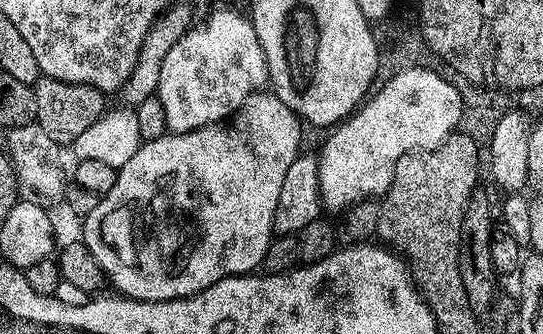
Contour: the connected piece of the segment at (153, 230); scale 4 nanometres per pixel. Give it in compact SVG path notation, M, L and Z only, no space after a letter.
M254 92L241 106L236 114L228 121L210 122L208 126L196 126L182 134L166 132L159 139L142 141L141 147L117 171L115 184L111 192L100 195L95 209L90 214L84 215L81 226L80 241L95 256L95 264L99 264L102 275L114 286L116 293L122 298L134 298L140 302L166 302L176 298L186 298L198 294L203 288L215 284L224 278L232 278L234 274L254 273L264 263L265 253L269 243L275 237L273 221L275 220L275 204L279 204L279 192L283 188L283 179L287 177L287 168L297 159L301 147L302 119L283 100L279 100L272 92Z

